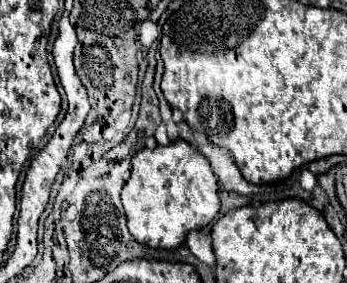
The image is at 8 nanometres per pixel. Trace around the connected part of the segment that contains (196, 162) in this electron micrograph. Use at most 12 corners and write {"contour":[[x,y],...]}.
{"contour":[[142,149],[122,189],[132,237],[176,249],[218,213],[210,161]]}

